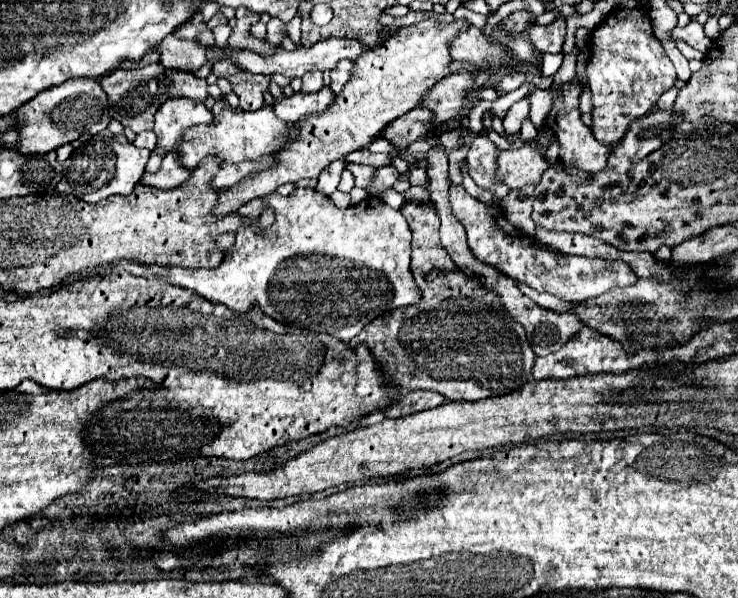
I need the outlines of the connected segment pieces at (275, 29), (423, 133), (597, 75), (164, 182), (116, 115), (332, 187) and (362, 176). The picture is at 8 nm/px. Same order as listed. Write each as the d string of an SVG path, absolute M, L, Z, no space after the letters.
M270 19L268 21L268 31L266 31L266 43L272 43L272 45L280 45L280 41L282 41L282 37L286 37L286 33L284 33L284 23L280 21L280 19Z
M416 107L412 111L408 111L406 115L398 117L396 121L392 121L386 129L382 129L378 135L386 141L392 143L392 151L390 157L398 155L398 149L406 149L408 145L412 145L418 139L434 139L436 135L430 129L430 117L432 113L428 113L424 107Z
M644 7L616 9L592 31L586 73L594 103L592 133L602 145L618 143L628 125L650 113L658 97L678 79L662 43L652 35L652 19Z
M170 151L170 153L164 157L164 161L162 161L158 173L144 173L142 179L140 179L140 183L148 185L148 187L156 187L156 189L174 189L174 187L182 185L188 177L190 177L190 171L184 169L184 167L178 163L176 153Z
M152 63L142 69L118 69L116 73L110 73L100 81L104 93L110 99L110 115L112 119L120 121L124 127L130 127L134 133L152 131L154 129L154 113L160 109L160 105L166 99L174 97L190 97L198 101L206 101L208 83L204 79L194 77L188 71L182 69L166 69L162 63Z
M340 159L340 161L334 161L332 165L328 165L328 169L324 169L324 173L320 173L320 179L318 179L318 185L316 189L324 195L330 195L332 191L336 191L338 187L338 179L340 179L340 173L342 169L346 167L346 159Z
M348 163L348 169L354 173L356 177L356 187L366 189L370 185L370 179L374 175L372 167L364 167L364 165L356 165L356 163Z

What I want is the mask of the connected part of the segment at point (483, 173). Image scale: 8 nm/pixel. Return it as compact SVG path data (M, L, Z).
M479 136L470 145L468 151L468 175L474 179L476 185L492 189L498 199L504 199L510 189L504 185L494 183L496 175L496 145L487 136Z

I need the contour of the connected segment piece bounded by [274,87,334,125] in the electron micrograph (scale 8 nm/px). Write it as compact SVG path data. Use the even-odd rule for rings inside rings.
M322 87L316 93L302 93L296 91L292 97L280 97L274 101L274 113L278 119L286 121L288 125L296 123L304 113L314 113L316 109L324 109L328 101L332 101L334 93L330 87Z

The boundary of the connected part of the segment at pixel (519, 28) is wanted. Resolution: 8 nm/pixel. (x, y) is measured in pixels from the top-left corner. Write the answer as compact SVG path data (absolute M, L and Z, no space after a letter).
M514 11L506 19L502 19L500 27L504 33L522 33L530 27L530 13L528 11Z

